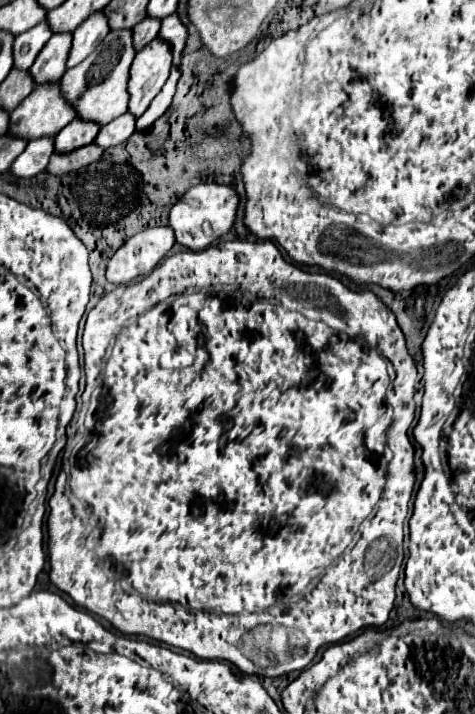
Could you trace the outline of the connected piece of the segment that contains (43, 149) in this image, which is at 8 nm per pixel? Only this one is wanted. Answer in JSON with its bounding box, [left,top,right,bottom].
[12,135,54,177]

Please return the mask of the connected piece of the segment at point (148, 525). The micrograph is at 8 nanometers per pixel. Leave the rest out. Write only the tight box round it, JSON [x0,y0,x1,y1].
[48,239,416,677]

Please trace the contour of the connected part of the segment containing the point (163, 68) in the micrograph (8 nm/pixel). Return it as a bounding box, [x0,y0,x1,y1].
[128,37,172,117]

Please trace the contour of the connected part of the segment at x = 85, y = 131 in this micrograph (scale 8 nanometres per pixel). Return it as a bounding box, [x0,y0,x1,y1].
[56,119,102,153]

